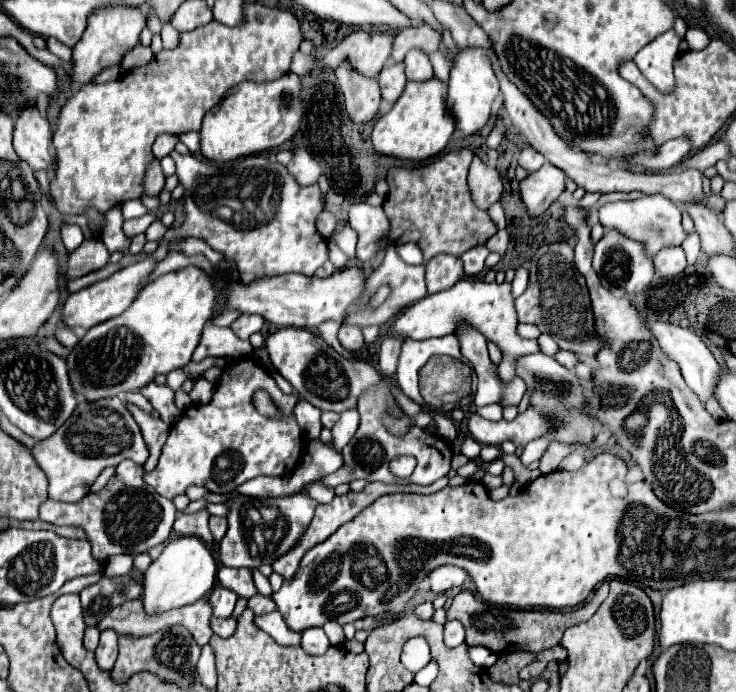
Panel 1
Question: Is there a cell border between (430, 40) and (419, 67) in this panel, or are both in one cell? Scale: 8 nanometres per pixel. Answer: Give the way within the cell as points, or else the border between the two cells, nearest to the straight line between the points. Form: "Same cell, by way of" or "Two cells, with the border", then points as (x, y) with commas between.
Two cells, with the border (403, 63), (405, 56), (412, 49), (422, 50), (423, 52), (425, 52), (425, 54), (429, 55)

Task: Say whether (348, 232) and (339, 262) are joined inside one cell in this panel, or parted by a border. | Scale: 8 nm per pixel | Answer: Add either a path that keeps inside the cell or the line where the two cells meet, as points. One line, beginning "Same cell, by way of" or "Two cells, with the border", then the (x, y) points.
Two cells, with the border (332, 236), (334, 238), (334, 241), (336, 242), (336, 245), (339, 247), (339, 250), (342, 250), (350, 259), (354, 261)

